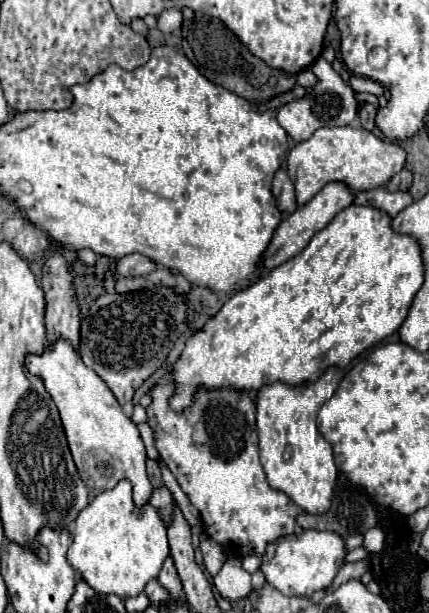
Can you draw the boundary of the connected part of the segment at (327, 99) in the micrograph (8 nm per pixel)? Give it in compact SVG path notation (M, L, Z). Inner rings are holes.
M318 58L312 64L310 70L318 78L316 86L310 88L304 98L294 100L290 104L284 104L278 110L278 124L296 142L308 140L318 128L324 128L324 126L346 126L346 124L350 124L358 116L358 100L356 100L354 90L336 74L336 70L330 66L330 62L326 62L324 58Z

